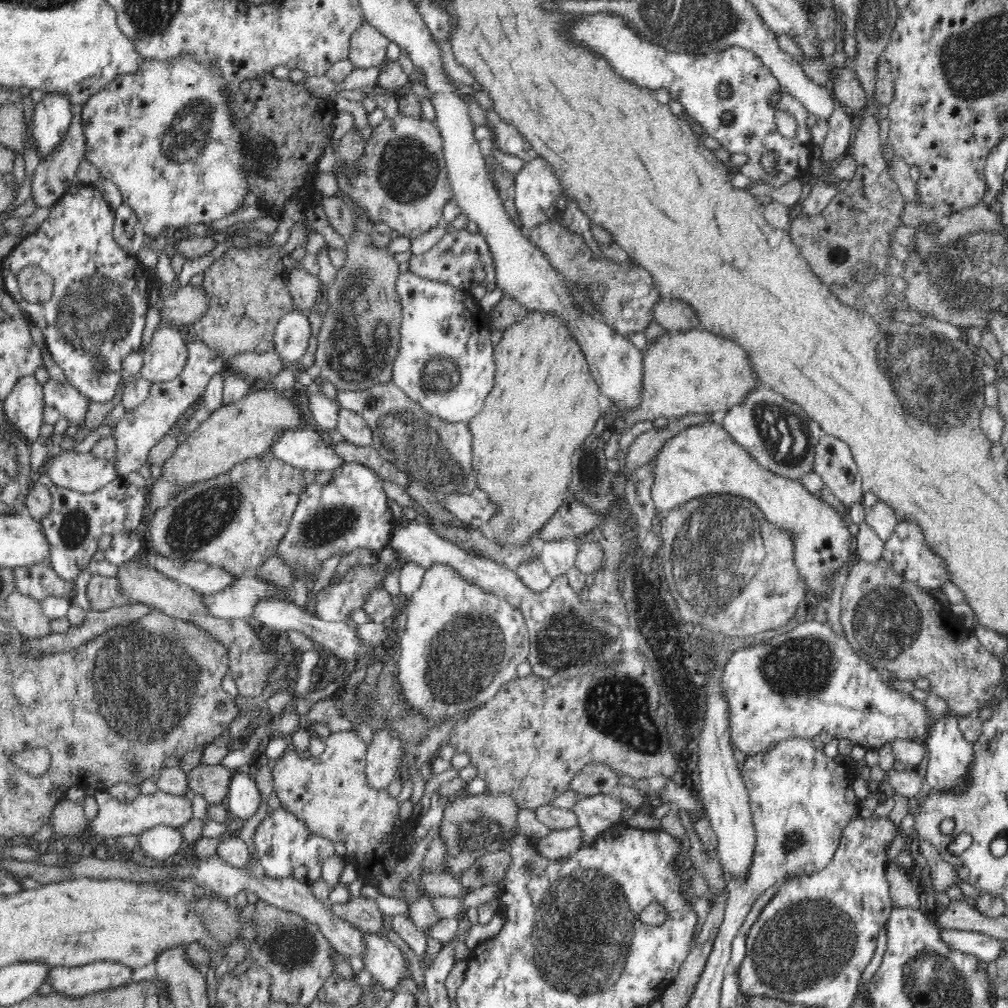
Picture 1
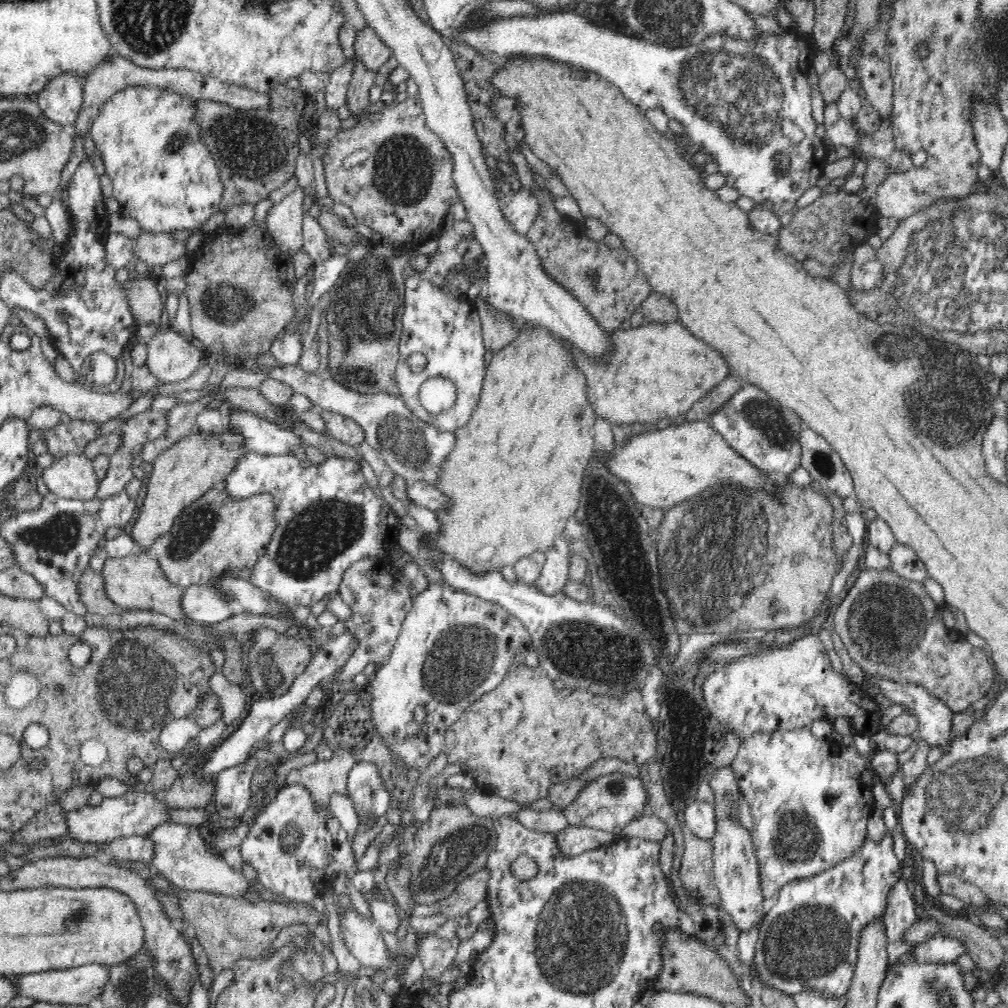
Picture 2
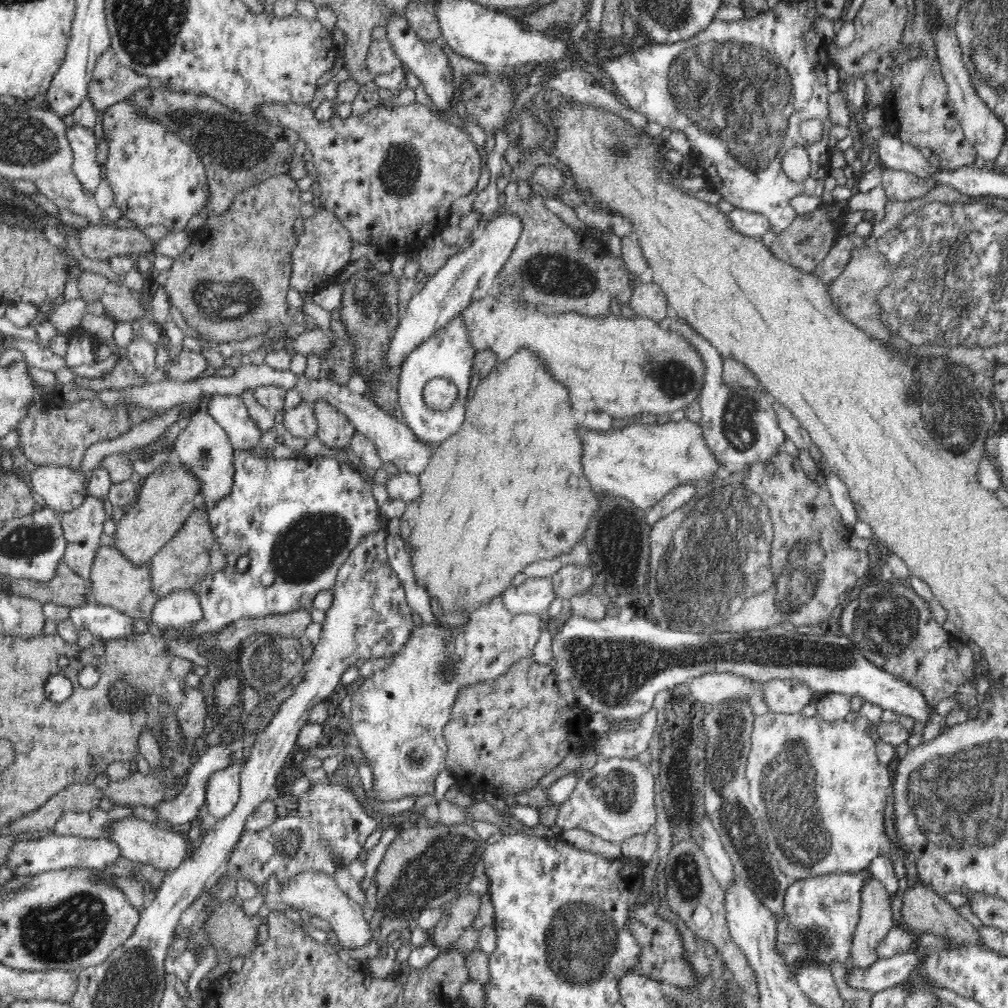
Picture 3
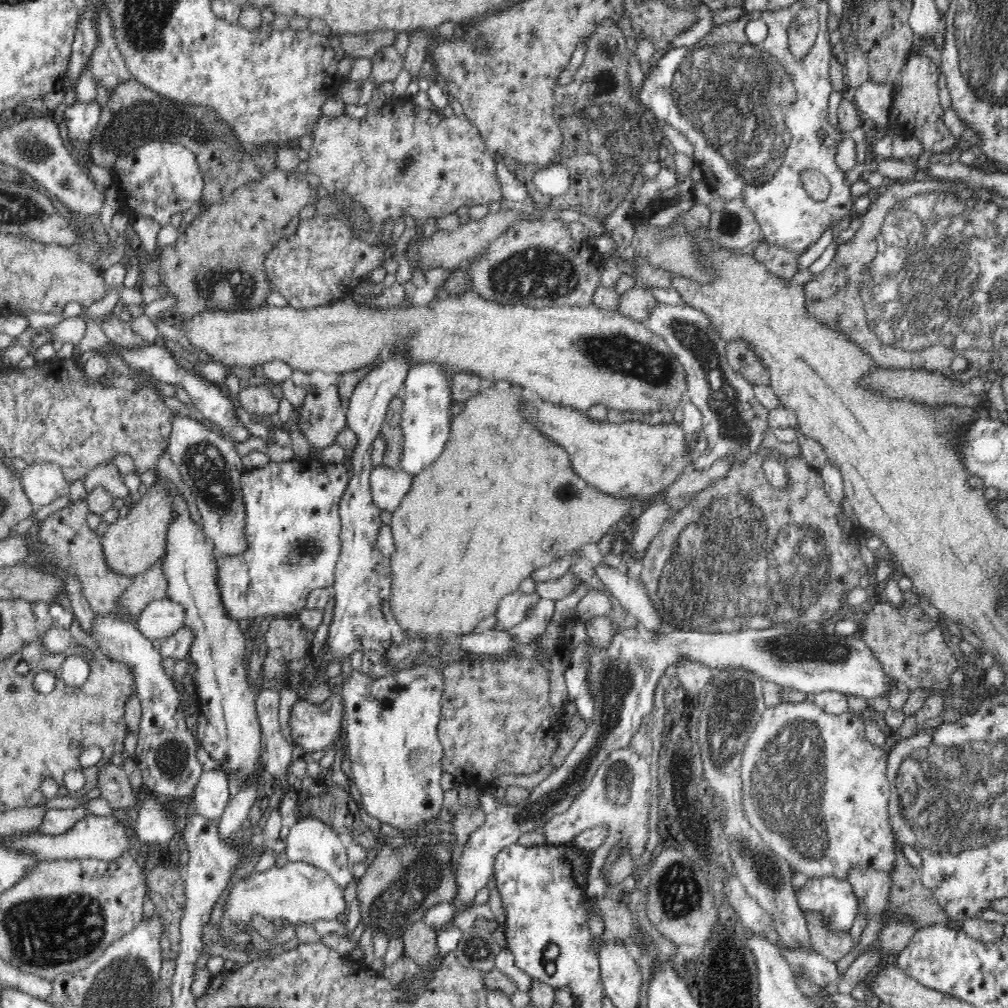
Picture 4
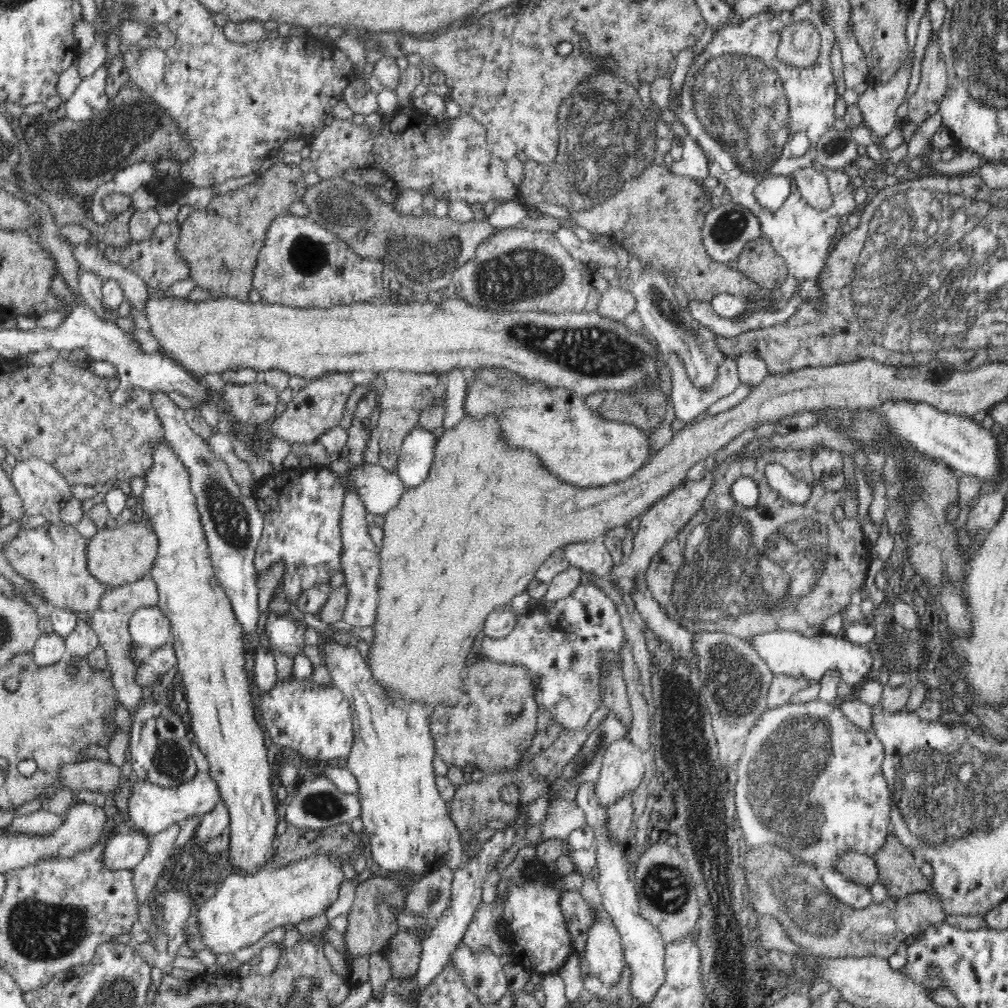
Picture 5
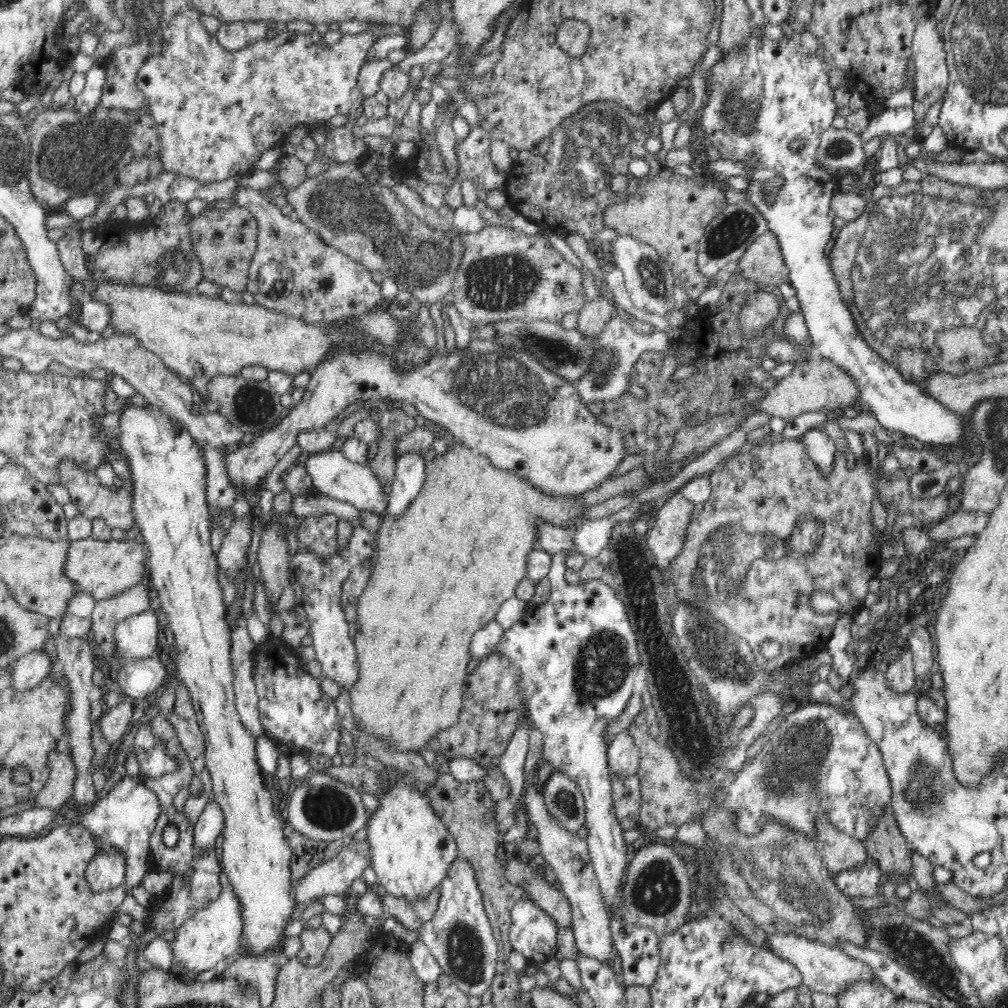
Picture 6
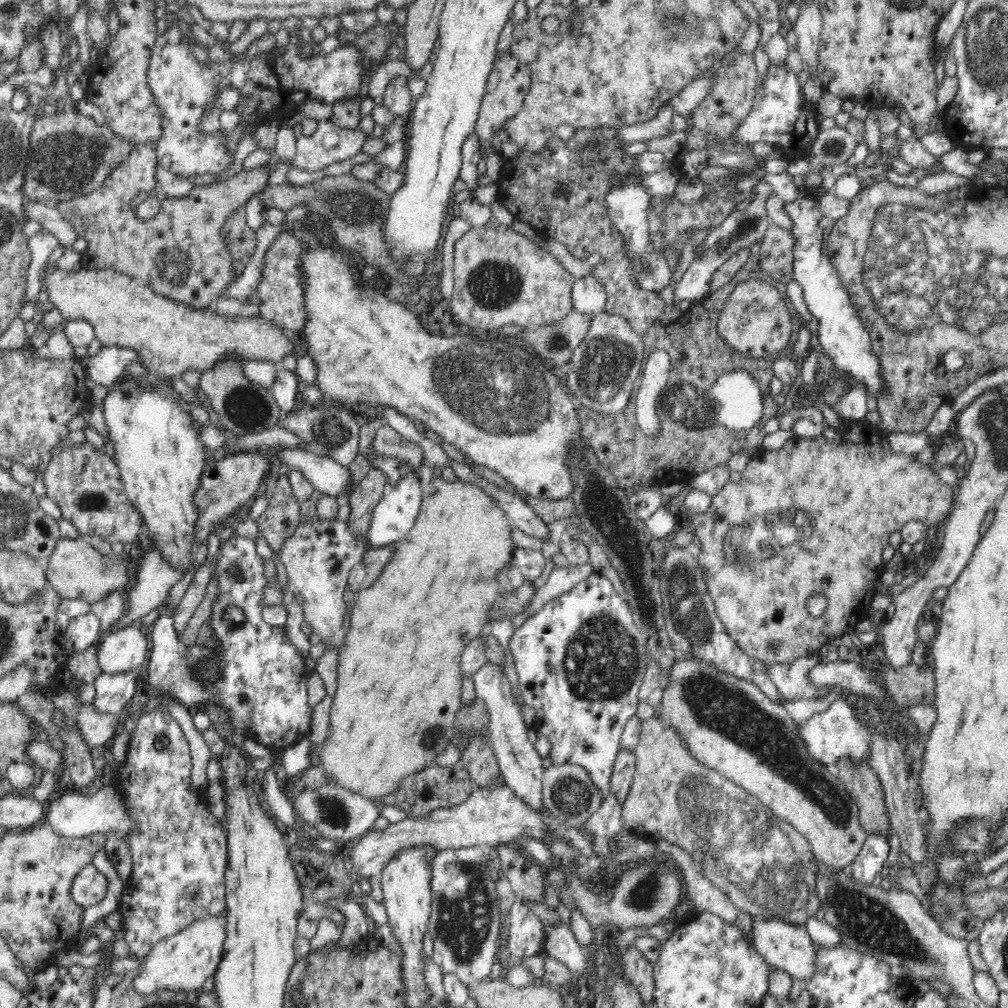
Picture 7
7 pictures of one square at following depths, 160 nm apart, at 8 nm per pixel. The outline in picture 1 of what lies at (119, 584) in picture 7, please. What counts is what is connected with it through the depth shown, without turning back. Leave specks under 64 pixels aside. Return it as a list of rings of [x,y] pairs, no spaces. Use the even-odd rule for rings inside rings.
[[[257,388],[246,393],[241,400],[217,409],[202,419],[191,434],[176,447],[172,455],[161,467],[161,475],[152,479],[148,486],[150,498],[147,509],[147,526],[158,508],[164,508],[165,502],[172,500],[185,485],[196,484],[198,480],[210,480],[229,471],[236,464],[248,458],[261,456],[270,450],[275,436],[280,431],[300,426],[300,410],[292,398],[276,394],[276,390]]]

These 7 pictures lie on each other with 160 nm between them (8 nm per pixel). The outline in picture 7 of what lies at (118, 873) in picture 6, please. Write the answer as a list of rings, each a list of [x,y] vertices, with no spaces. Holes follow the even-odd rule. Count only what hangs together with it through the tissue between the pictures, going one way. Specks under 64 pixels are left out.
[[[92,863],[82,868],[73,881],[70,895],[84,909],[102,902],[107,893],[108,881]]]

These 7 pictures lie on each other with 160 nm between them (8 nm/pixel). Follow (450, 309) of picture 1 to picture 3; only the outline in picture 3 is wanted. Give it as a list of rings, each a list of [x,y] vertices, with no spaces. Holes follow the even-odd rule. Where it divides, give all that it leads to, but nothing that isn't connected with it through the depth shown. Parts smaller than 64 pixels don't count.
[[[461,313],[452,317],[452,320],[442,325],[440,329],[424,340],[424,344],[418,344],[408,356],[404,358],[404,364],[399,369],[398,399],[400,415],[405,418],[405,423],[419,440],[434,444],[444,442],[455,432],[459,431],[465,419],[467,407],[468,388],[470,388],[470,377],[472,367],[475,366],[474,359],[476,351],[471,345],[470,332],[464,322]],[[432,378],[445,378],[453,382],[458,389],[458,398],[452,408],[442,411],[430,411],[424,403],[422,392],[428,380]]]

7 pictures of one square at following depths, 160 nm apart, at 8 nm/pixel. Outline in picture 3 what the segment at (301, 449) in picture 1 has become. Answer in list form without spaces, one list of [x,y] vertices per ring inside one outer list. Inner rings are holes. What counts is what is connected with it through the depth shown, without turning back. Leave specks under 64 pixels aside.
[[[212,395],[201,408],[227,432],[235,450],[250,451],[260,444],[263,431],[251,419],[240,396]]]

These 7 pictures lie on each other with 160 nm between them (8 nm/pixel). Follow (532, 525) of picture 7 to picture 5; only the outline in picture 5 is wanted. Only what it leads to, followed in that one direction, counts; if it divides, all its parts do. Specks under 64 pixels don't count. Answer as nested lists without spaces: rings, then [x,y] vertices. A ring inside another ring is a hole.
[[[596,538],[572,543],[566,545],[560,553],[570,561],[571,566],[586,571],[593,580],[614,580],[609,578],[614,562],[603,540]]]

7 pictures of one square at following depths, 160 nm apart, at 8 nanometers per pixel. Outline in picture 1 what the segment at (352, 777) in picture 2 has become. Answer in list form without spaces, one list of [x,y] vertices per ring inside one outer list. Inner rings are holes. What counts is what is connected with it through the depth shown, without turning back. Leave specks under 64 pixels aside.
[[[376,728],[374,737],[367,748],[366,768],[368,784],[376,790],[387,790],[396,772],[396,766],[402,766],[404,751],[395,730]]]

